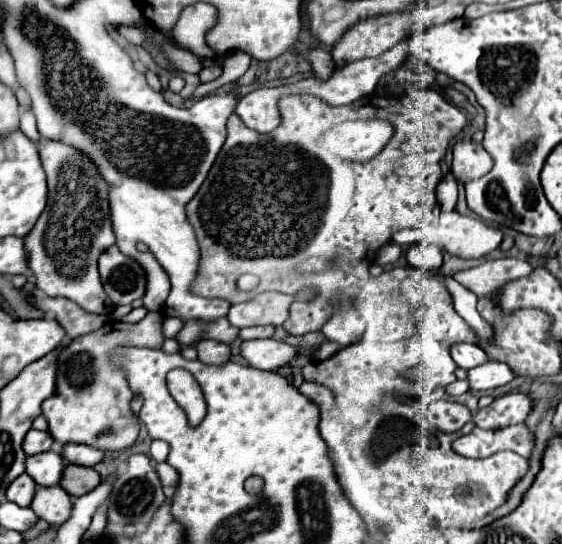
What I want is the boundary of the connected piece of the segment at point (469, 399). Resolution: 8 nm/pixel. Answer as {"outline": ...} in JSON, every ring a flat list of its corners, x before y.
{"outline":[[468,392,468,394,462,394,462,396,454,396,452,400,464,404,464,406,468,406,468,410,470,410,472,414,478,412,478,398,476,398,474,394,470,394,470,392]]}

